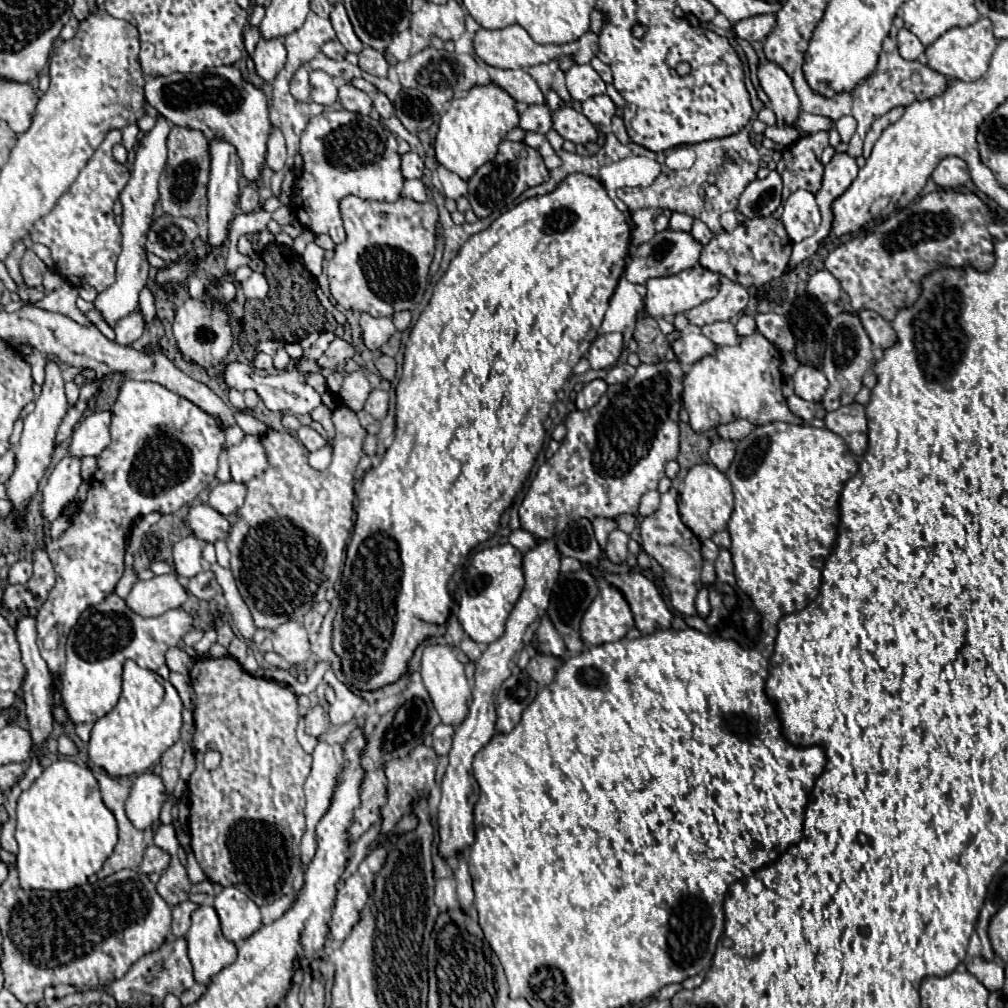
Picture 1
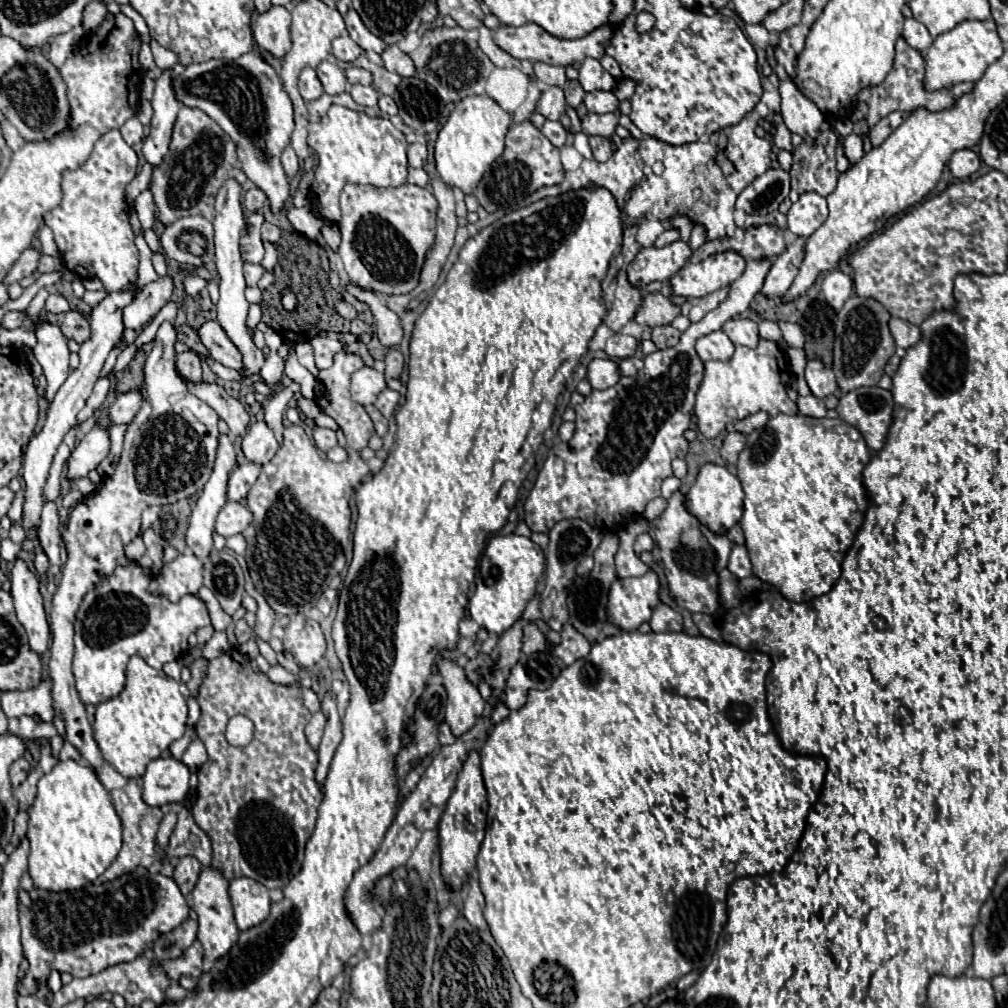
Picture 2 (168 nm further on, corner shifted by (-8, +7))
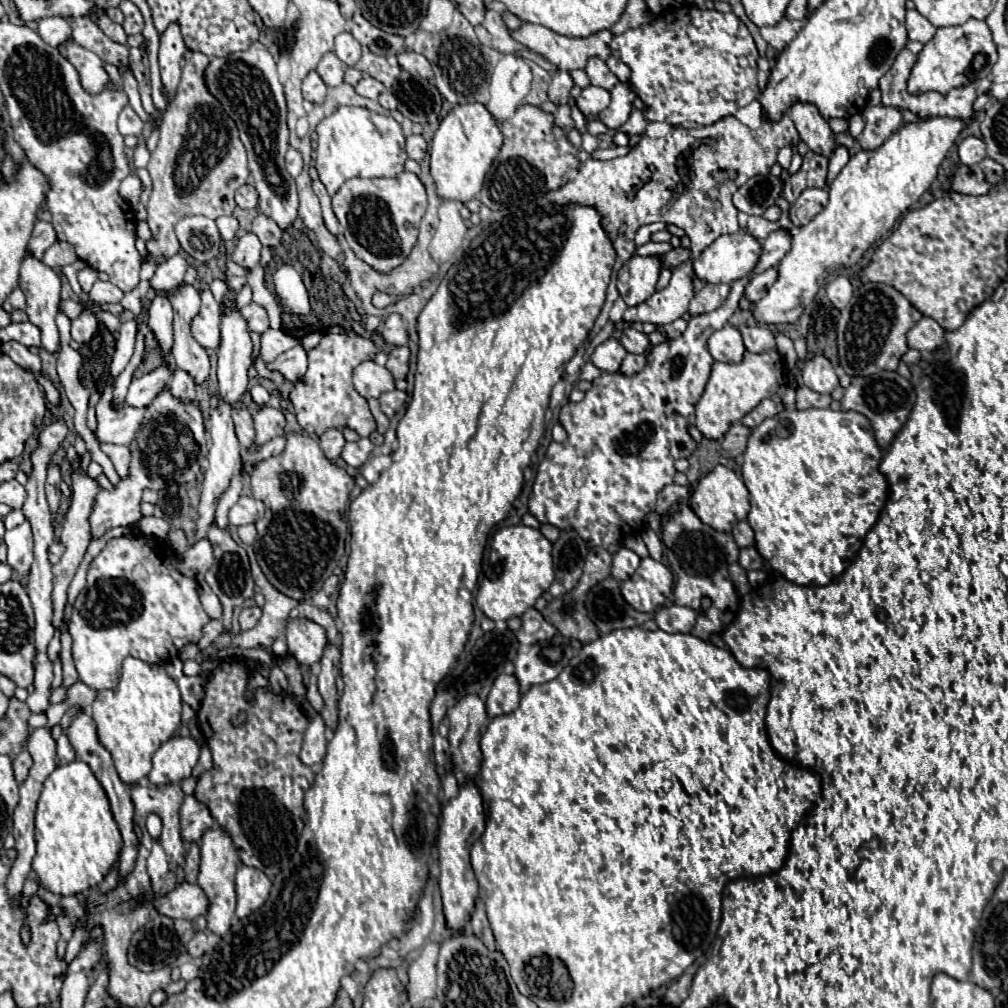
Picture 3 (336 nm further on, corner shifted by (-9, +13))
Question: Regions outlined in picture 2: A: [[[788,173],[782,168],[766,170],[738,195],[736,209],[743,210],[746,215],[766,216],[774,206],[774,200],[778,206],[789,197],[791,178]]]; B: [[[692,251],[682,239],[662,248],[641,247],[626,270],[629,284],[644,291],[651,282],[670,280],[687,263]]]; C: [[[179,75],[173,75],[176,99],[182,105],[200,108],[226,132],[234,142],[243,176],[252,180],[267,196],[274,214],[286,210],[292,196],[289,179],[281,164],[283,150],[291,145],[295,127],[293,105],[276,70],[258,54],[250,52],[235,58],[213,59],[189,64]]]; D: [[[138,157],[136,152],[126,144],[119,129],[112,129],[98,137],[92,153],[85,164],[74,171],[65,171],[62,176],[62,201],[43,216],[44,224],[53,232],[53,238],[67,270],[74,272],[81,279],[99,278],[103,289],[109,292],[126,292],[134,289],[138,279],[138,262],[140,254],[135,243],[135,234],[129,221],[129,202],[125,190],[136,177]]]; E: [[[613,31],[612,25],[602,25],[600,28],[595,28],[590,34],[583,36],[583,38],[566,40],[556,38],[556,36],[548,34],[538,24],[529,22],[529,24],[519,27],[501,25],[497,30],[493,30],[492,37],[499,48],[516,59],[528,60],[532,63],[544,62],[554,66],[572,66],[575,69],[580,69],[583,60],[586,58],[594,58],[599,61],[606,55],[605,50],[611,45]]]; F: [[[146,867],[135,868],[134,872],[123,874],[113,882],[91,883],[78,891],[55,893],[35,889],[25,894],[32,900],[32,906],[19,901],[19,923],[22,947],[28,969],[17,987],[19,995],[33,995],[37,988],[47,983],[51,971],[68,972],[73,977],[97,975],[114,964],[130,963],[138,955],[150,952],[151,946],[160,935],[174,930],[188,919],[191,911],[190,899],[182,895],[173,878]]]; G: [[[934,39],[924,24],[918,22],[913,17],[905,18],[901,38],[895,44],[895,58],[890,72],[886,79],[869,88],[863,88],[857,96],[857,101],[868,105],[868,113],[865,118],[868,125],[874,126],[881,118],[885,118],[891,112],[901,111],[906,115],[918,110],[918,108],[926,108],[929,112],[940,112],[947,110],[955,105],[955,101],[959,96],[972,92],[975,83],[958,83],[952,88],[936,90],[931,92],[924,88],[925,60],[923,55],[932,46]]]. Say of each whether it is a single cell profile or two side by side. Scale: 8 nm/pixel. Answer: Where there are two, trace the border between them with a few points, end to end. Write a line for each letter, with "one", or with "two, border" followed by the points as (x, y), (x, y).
A: one
B: one
C: one
D: one
E: one
F: one
G: two, border (901, 37), (910, 46), (923, 54)

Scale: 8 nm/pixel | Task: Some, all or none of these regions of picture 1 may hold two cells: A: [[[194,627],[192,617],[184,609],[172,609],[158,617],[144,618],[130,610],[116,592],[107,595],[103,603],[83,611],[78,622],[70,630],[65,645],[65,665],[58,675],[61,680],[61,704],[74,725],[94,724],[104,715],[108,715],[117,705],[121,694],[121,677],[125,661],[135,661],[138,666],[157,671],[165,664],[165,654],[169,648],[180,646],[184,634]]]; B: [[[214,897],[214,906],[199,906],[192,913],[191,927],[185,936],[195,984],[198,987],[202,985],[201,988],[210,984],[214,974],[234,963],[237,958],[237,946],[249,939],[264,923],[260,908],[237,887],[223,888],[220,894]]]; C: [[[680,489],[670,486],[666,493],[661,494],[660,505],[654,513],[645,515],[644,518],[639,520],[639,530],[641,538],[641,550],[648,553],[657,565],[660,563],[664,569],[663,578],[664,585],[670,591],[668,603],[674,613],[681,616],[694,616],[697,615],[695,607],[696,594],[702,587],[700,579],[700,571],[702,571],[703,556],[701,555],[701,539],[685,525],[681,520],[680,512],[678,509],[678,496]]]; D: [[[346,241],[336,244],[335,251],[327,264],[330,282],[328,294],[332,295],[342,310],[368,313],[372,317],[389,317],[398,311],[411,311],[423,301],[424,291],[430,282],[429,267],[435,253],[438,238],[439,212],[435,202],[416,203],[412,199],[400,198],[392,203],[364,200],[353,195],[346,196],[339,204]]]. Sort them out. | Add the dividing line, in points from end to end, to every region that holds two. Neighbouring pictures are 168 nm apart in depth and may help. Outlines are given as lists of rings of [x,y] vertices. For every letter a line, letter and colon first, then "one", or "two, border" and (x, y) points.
A: one
B: two, border (213, 906), (221, 932), (228, 940), (237, 945)
C: one
D: one

